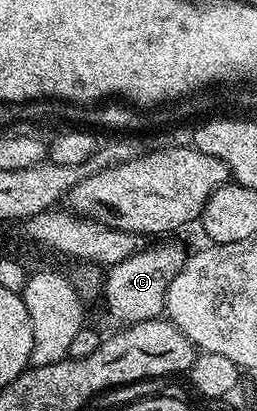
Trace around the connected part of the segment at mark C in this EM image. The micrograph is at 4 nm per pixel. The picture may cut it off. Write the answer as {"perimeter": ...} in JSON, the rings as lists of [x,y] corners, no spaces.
{"perimeter":[[[177,243],[168,246],[155,246],[152,250],[140,248],[129,260],[121,260],[116,266],[106,271],[107,279],[102,279],[103,298],[107,301],[107,314],[115,324],[144,322],[150,318],[158,318],[164,313],[163,300],[167,295],[173,276],[183,267],[185,253]]]}

